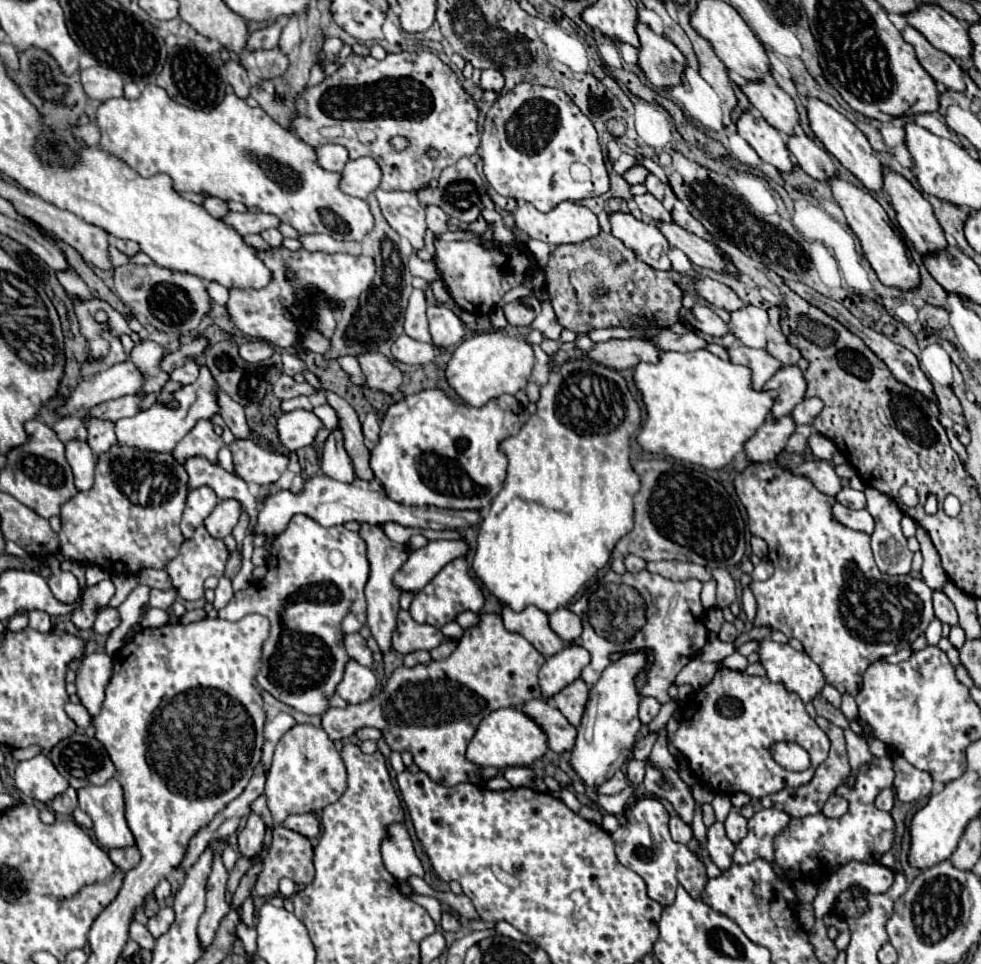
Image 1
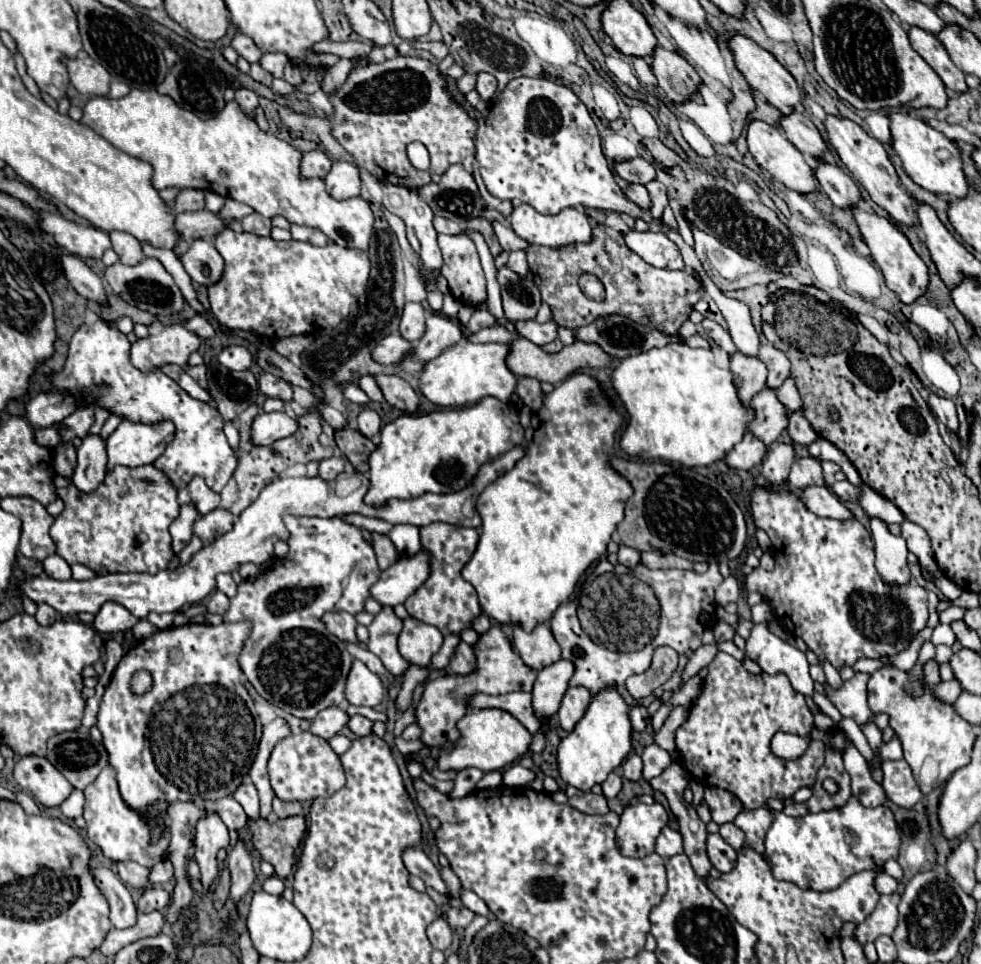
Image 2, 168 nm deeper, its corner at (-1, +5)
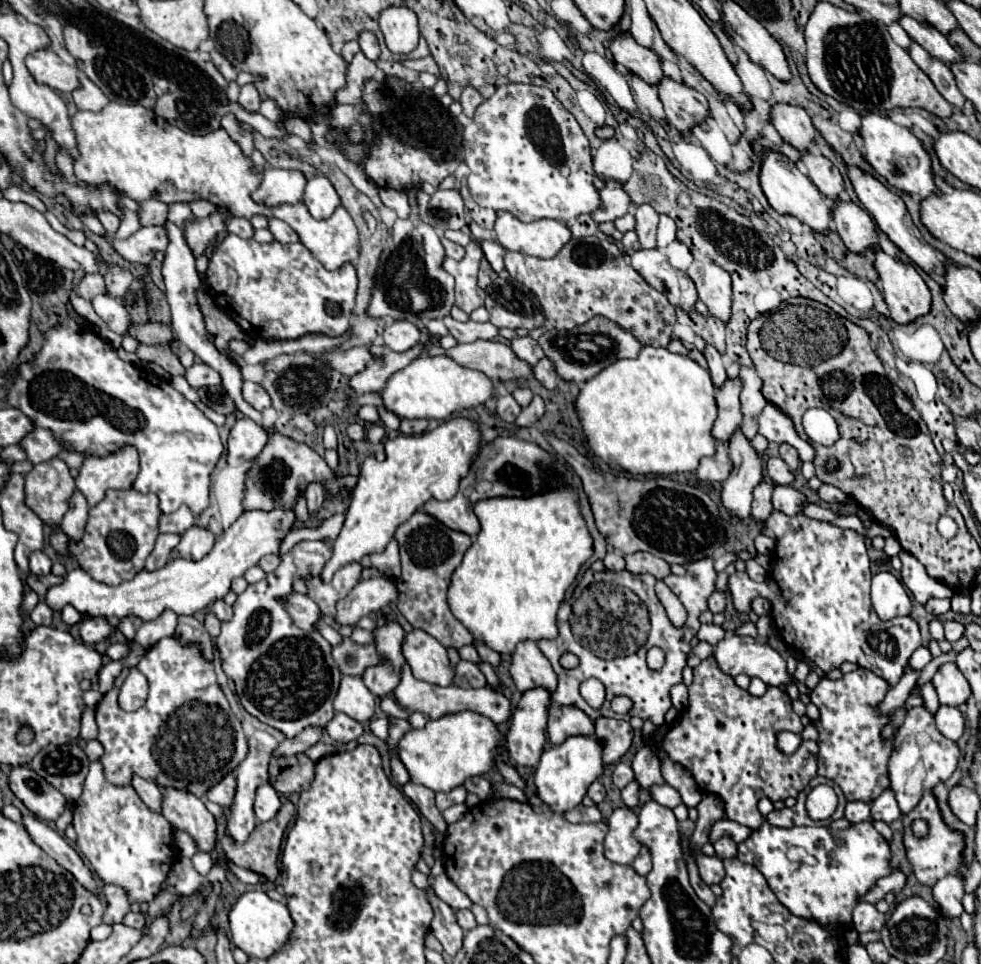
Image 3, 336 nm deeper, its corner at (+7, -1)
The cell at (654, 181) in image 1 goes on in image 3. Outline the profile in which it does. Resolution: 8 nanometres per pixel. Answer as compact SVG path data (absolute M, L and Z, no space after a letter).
M641 204L635 208L635 218L637 218L635 232L639 234L641 248L655 248L655 232L657 232L657 222L659 222L659 212L651 204Z

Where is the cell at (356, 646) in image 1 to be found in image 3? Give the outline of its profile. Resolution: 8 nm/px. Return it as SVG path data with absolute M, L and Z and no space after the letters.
M289 594L285 600L293 622L303 630L315 630L315 624L321 622L319 606L305 594Z

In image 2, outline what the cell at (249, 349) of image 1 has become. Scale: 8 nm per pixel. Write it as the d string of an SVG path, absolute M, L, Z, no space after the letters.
M229 346L219 352L217 362L227 370L247 370L251 366L251 352L245 346Z

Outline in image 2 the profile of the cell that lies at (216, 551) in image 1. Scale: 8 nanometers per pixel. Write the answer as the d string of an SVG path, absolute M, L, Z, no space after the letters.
M193 536L193 538L189 540L189 544L187 544L179 554L177 554L179 560L181 560L181 564L187 564L187 560L189 560L189 558L199 550L199 548L203 548L203 546L205 546L205 544L203 544L197 536Z

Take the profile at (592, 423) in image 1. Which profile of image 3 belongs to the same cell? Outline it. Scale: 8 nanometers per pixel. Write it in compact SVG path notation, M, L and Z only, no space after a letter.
M545 470L547 490L529 498L489 498L475 504L475 516L481 522L481 532L477 542L465 552L461 566L451 576L449 586L449 606L457 620L473 634L473 638L483 640L489 648L499 654L513 654L521 640L541 640L555 638L557 626L555 616L565 598L567 588L575 582L579 568L593 554L593 536L581 514L581 500L577 488L565 484L565 476Z

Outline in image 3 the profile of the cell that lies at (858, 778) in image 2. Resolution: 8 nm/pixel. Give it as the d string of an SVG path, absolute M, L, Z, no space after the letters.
M847 802L847 808L845 808L845 818L853 824L857 822L863 822L863 820L869 820L871 818L871 808L867 802Z

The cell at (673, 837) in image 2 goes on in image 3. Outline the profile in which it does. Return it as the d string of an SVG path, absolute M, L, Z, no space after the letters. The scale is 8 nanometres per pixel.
M641 848L637 860L633 862L633 868L635 868L635 872L639 872L643 876L651 870L651 852L647 848Z

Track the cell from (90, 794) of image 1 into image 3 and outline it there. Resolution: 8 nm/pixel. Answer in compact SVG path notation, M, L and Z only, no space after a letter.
M91 762L83 794L73 808L77 846L89 860L91 870L105 884L125 886L131 902L147 902L159 890L171 870L177 850L173 826L157 812L151 812L135 794L133 786L113 786L103 776L101 762Z

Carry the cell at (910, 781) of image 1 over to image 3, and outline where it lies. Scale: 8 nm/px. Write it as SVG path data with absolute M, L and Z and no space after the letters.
M887 788L877 800L871 802L871 818L873 820L883 820L883 822L893 822L897 818L901 818L901 810L895 802L895 792L891 788Z

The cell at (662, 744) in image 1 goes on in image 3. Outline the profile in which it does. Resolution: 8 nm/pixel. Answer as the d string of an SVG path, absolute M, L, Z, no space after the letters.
M633 780L629 782L623 790L621 790L621 798L629 808L637 808L639 806L639 782Z

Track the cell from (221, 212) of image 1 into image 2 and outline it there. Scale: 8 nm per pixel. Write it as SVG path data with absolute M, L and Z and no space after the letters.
M181 190L175 196L173 212L187 212L187 210L203 210L205 208L205 198L201 190Z

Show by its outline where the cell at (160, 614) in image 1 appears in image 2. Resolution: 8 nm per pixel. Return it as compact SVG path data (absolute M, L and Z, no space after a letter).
M117 602L103 604L103 608L97 612L95 622L93 622L95 630L101 634L125 632L125 630L131 630L135 624L137 624L137 618Z

